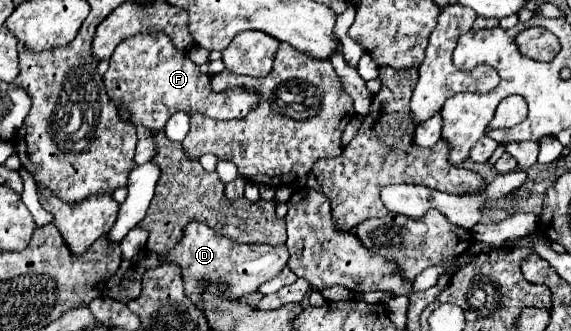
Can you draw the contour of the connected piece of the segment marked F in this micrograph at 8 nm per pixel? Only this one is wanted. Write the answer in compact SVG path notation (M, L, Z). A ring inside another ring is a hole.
M163 32L137 34L123 40L109 62L111 66L103 76L107 96L115 102L117 110L127 112L131 124L145 126L151 132L159 132L175 112L201 112L217 120L241 120L259 106L257 90L229 88L221 94L213 92L209 76L199 72L187 52L177 52Z

